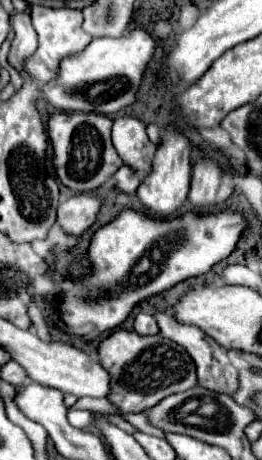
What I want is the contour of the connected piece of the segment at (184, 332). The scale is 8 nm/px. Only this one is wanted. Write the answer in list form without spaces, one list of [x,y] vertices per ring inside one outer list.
[[[170,310],[166,312],[156,312],[156,320],[158,320],[158,326],[160,326],[160,334],[170,338],[170,340],[176,340],[176,344],[184,346],[186,352],[192,356],[194,364],[196,364],[196,376],[198,376],[198,384],[202,382],[204,388],[212,390],[212,392],[220,392],[220,394],[228,394],[232,396],[232,392],[236,392],[238,388],[238,370],[230,364],[230,358],[228,358],[228,352],[224,348],[220,348],[216,342],[210,340],[210,336],[206,336],[200,328],[196,326],[186,326],[186,324],[178,324]]]

